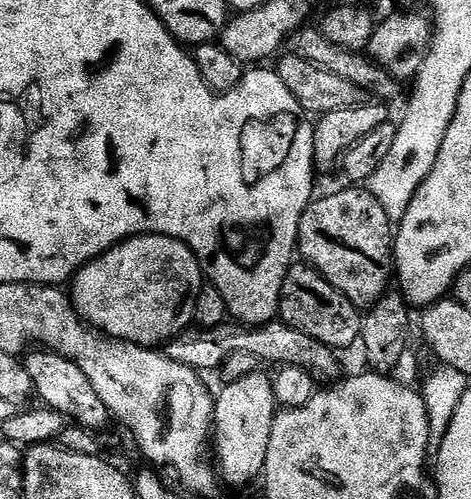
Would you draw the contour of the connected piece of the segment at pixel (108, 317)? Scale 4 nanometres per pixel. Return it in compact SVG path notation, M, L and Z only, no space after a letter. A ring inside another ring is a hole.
M146 234L130 236L85 265L71 281L71 299L73 307L81 313L81 319L103 330L106 336L112 336L114 340L127 340L130 344L161 346L194 323L193 307L202 283L201 265L182 240Z

